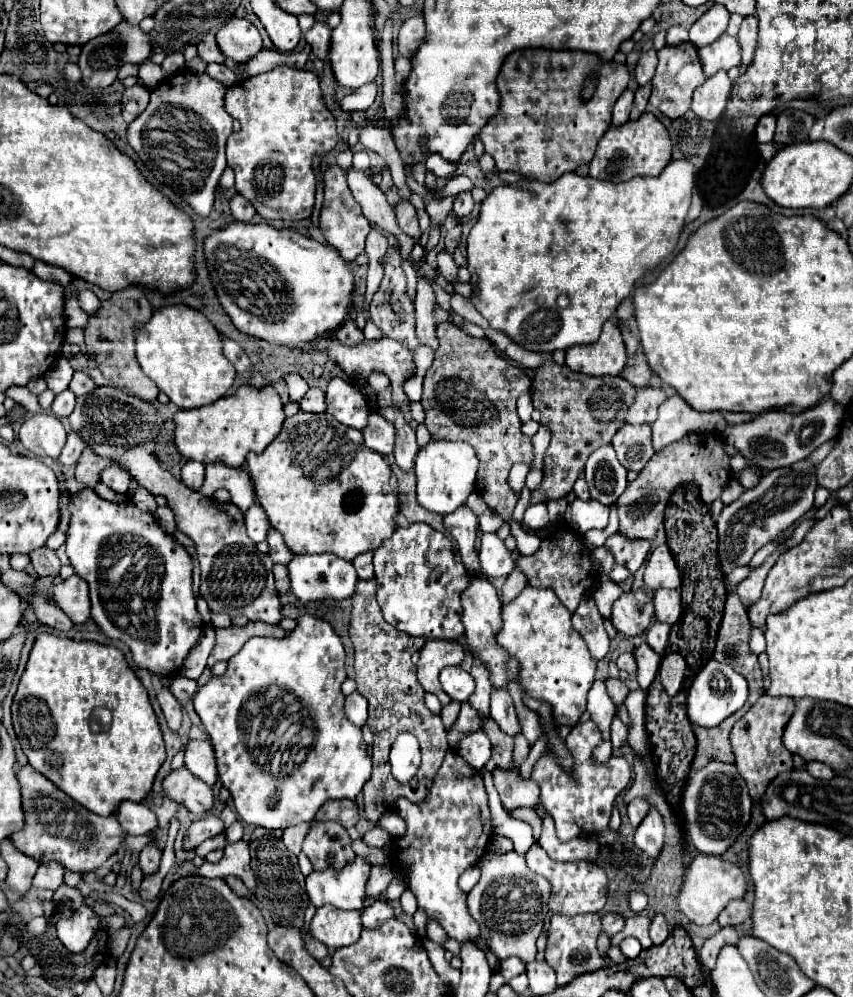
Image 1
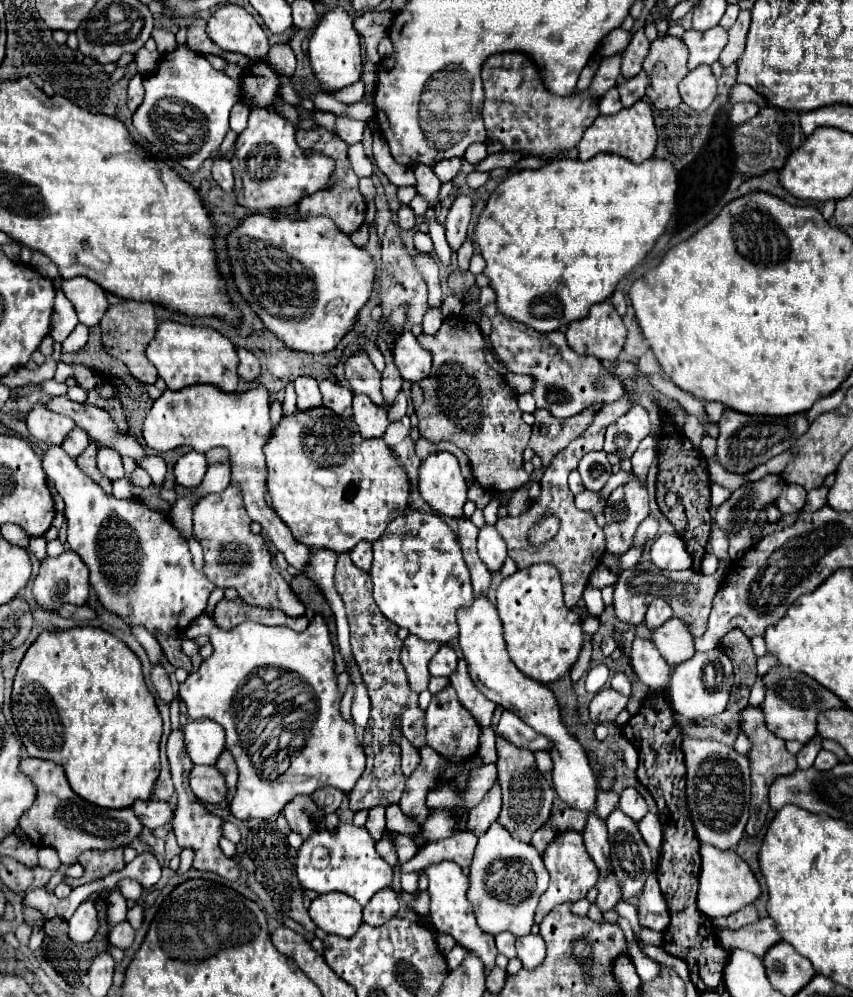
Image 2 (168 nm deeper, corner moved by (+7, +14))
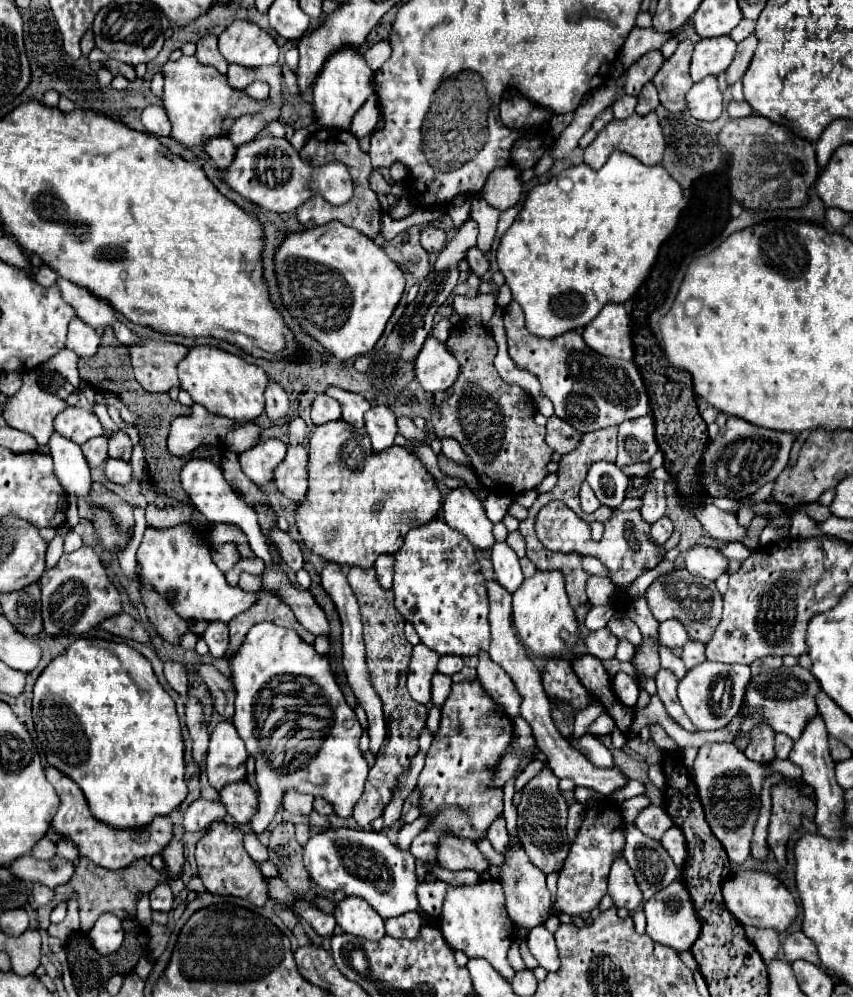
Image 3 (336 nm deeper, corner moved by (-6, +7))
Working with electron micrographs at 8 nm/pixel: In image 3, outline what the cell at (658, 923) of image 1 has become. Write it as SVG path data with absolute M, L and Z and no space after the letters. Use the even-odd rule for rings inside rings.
M673 881L669 887L655 893L645 903L645 917L647 917L647 935L657 943L673 947L675 951L687 951L701 931L701 921L695 915L693 903L689 899L683 881Z

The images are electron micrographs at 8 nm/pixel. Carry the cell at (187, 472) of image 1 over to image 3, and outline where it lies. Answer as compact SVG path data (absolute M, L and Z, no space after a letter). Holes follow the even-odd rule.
M191 459L183 469L181 469L181 483L183 489L187 491L189 499L193 501L193 505L211 521L211 523L237 523L243 533L249 539L249 545L253 549L253 553L257 557L261 557L267 565L271 565L271 555L269 555L269 547L261 535L259 523L257 523L257 515L245 505L245 501L231 489L231 485L223 479L223 471L221 467L217 467L215 463L207 461L207 459Z

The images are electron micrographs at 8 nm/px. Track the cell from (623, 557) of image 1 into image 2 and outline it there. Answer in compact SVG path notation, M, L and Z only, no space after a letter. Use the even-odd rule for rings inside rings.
M648 516L640 526L638 526L638 532L636 532L636 546L638 544L648 544L656 538L658 534L658 520L654 520L652 516Z

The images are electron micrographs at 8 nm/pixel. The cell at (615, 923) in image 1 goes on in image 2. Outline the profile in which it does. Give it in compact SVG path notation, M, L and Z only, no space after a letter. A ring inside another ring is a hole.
M616 808L608 816L606 826L608 826L608 834L610 834L610 846L612 846L612 866L614 866L616 880L622 888L622 898L624 900L634 898L636 894L642 892L646 878L650 874L654 874L654 870L656 870L652 856L650 856L650 848L644 844L644 838L640 836L638 826L624 812L620 812L620 808Z

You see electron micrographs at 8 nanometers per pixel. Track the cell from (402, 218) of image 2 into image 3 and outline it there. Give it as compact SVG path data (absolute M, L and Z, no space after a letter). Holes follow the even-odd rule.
M425 225L421 229L421 245L425 251L441 251L447 245L447 235L435 225Z

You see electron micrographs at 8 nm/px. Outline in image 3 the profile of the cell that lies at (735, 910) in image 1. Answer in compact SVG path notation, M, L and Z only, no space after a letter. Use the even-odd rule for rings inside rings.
M757 929L753 943L757 947L757 951L761 953L761 957L765 959L765 963L769 963L769 959L775 959L779 953L779 935L775 929Z

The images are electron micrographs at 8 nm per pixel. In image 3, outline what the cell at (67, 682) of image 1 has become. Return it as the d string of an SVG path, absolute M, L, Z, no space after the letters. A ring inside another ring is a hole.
M83 637L77 639L69 645L69 649L61 655L57 655L39 675L39 679L35 681L33 687L33 723L35 723L35 731L37 731L37 739L39 745L45 753L45 759L49 765L57 767L59 771L63 771L65 775L69 775L85 793L85 799L91 807L91 813L95 815L95 819L101 819L103 823L109 823L111 827L141 827L151 823L151 819L155 815L169 815L173 809L177 809L183 799L187 797L187 785L185 785L185 765L183 765L183 737L181 737L181 725L177 719L177 711L175 711L175 703L173 699L163 691L163 687L159 685L151 663L133 647L125 645L125 643L117 643L117 641L107 641L107 639L99 639L99 637Z

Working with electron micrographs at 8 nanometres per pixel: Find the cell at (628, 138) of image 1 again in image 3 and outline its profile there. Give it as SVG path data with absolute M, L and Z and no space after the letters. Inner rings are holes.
M651 111L649 115L641 117L641 115L631 115L625 121L611 121L599 135L597 139L585 149L585 163L593 169L599 169L601 165L605 165L605 161L609 159L611 153L615 151L623 151L633 155L635 159L639 159L643 165L659 165L665 153L665 139L663 139L663 131L657 119L657 113Z

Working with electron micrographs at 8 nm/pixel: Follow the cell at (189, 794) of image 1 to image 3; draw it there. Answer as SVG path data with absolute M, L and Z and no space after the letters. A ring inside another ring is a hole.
M245 781L227 783L219 791L219 799L225 805L227 813L235 819L235 823L249 823L249 819L255 815L257 791Z

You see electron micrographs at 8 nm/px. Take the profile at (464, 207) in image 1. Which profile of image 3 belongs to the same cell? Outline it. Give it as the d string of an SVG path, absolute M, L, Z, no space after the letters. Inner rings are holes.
M471 247L471 249L467 251L467 263L469 263L471 271L473 271L477 277L483 277L483 275L487 273L487 269L489 269L489 261L487 261L487 257L479 251L479 247Z

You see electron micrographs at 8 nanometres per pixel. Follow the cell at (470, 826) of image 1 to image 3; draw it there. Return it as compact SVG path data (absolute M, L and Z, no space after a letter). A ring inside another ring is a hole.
M495 880L480 882L473 887L447 885L447 897L443 903L441 933L451 949L463 951L467 957L481 957L493 965L493 969L507 981L513 979L515 971L507 963L507 949L513 943L515 927L505 919L505 907L501 903L501 885Z

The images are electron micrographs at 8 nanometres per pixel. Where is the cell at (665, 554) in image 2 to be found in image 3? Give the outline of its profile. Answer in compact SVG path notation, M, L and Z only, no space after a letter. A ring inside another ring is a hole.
M691 545L683 551L683 565L693 577L705 577L709 581L715 581L721 573L725 573L727 559L723 553L711 547Z

